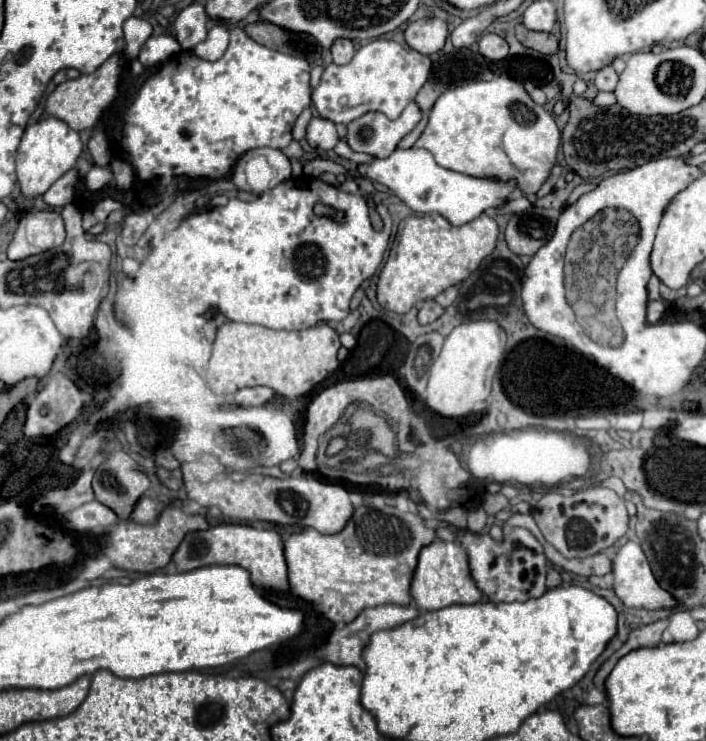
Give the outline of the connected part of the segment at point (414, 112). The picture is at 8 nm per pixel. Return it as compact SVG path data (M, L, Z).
M409 102L397 120L389 120L381 112L367 112L347 126L347 144L355 152L387 158L399 140L417 126L421 116L423 112L415 102Z

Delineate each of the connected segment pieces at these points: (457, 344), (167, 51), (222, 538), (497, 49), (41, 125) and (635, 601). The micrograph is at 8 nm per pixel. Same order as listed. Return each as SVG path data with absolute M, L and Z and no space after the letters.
M473 320L459 324L445 338L439 358L431 366L431 378L427 384L427 404L431 410L447 418L459 418L469 414L477 402L487 400L491 394L493 376L503 358L503 346L507 344L505 330L493 320Z
M167 34L153 36L141 46L139 60L143 66L155 66L155 64L165 62L167 58L171 58L179 50L181 50L181 46L179 46L175 36L167 36Z
M219 524L209 530L187 534L173 554L179 572L189 572L211 564L237 564L251 572L251 580L259 588L287 590L287 564L283 558L283 542L275 530L257 530L247 524Z
M483 34L479 40L479 52L489 60L503 60L509 54L509 44L497 34Z
M47 116L29 124L17 150L17 180L19 180L21 192L27 198L45 194L57 178L61 178L65 172L69 172L75 166L81 150L83 150L83 144L81 144L79 132L69 128L67 122L63 122L61 118Z
M625 542L619 552L611 560L611 574L613 574L613 590L621 598L621 602L629 608L647 608L647 610L657 610L657 608L673 608L677 602L671 594L667 594L657 582L653 572L649 570L649 562L637 542Z

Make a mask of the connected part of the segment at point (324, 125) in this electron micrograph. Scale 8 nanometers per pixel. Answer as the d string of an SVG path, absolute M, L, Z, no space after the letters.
M311 118L309 126L307 126L307 134L305 134L305 140L309 142L309 146L313 148L321 148L321 150L331 150L335 148L335 144L339 142L339 136L337 136L337 130L335 130L335 124L331 120L325 120L325 118Z

